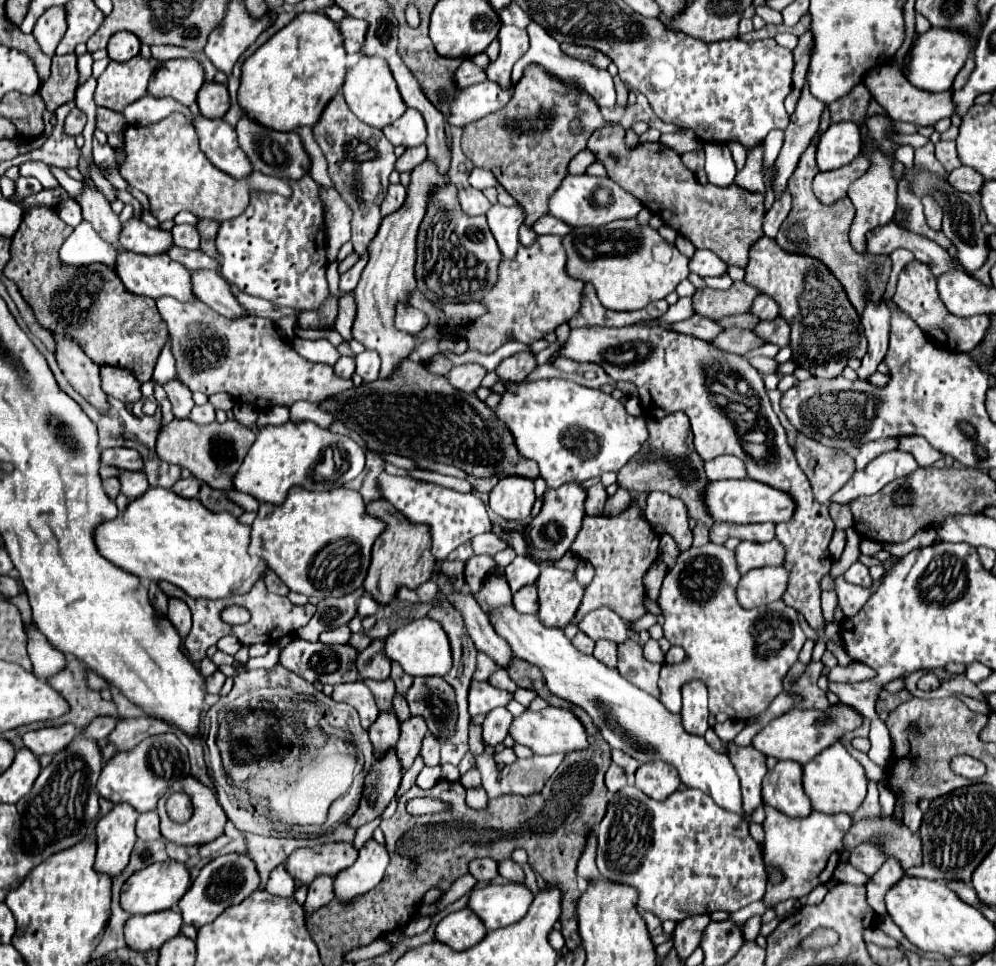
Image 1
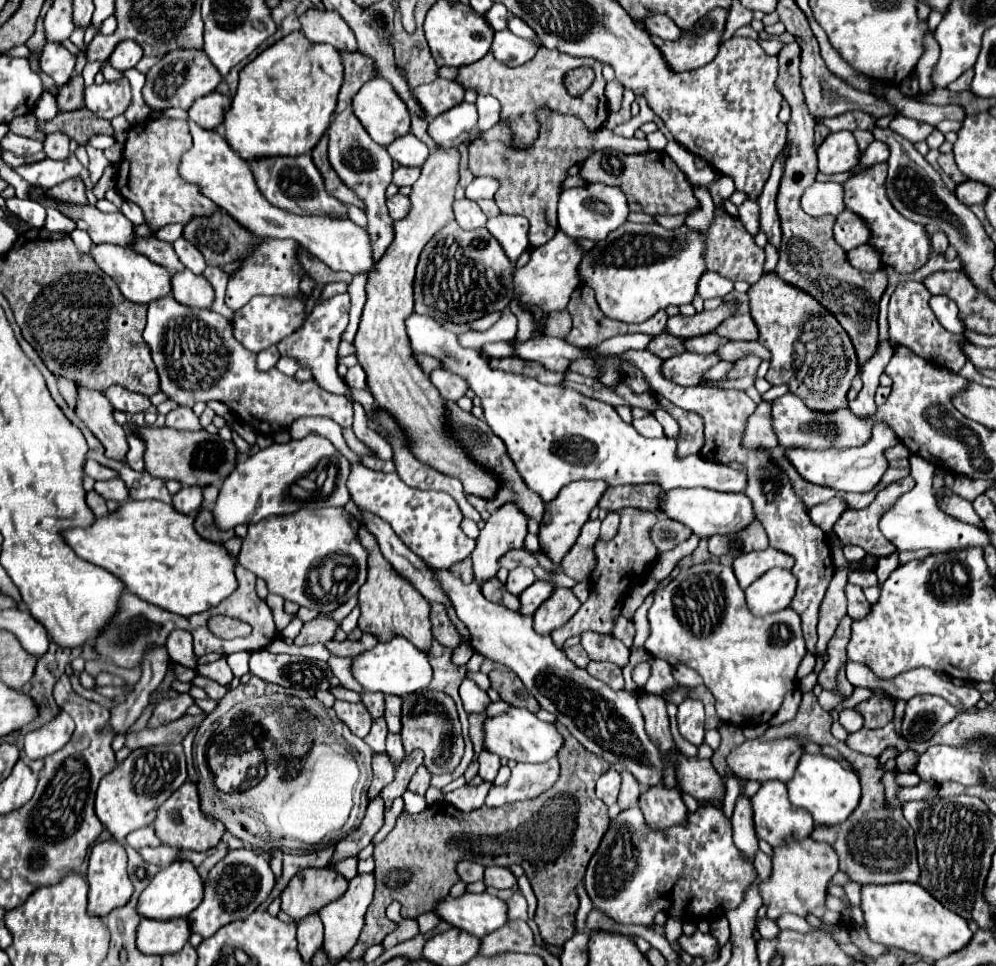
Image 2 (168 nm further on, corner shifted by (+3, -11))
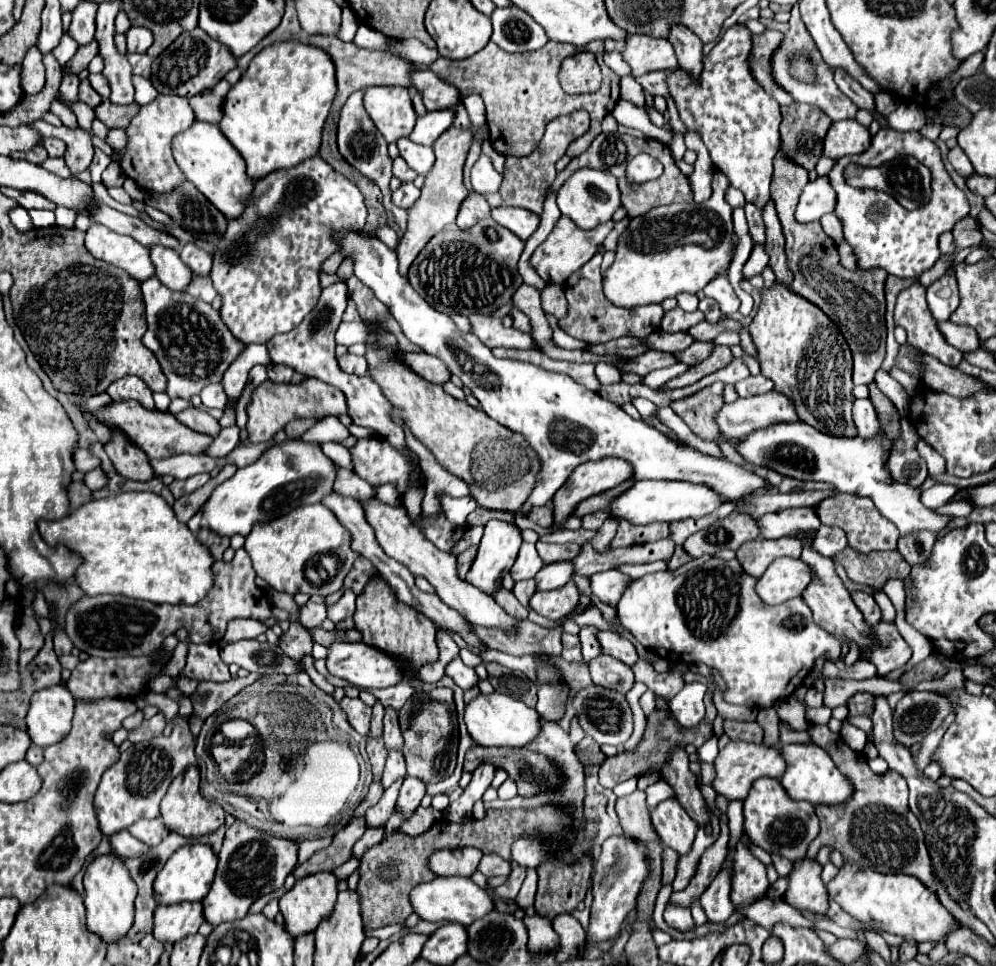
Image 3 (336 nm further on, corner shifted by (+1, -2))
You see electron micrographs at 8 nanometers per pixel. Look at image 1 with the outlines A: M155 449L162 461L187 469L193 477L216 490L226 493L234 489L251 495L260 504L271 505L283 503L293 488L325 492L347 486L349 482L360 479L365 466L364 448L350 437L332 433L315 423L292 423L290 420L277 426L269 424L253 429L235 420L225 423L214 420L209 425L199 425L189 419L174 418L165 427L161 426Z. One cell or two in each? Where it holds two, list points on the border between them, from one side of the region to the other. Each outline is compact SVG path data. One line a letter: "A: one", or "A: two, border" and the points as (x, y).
A: two, border (255, 429), (253, 442), (230, 478), (230, 484), (233, 488)

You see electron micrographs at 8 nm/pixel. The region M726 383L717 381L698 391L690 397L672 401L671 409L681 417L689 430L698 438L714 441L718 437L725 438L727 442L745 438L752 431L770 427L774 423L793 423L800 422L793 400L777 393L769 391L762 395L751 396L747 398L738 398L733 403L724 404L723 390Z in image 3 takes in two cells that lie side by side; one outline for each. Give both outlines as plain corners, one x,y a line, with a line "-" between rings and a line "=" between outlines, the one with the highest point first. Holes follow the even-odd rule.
717,381
690,397
672,401
670,407
698,438
714,441
720,437
714,418
724,404
724,387
726,383
=
772,390
769,393
738,398
733,403
723,404
723,407
717,411
714,421
717,424
720,438
725,438
727,442
732,442
732,440
745,438
749,433
757,431
757,429
770,427
774,423
800,422
800,419
795,412
793,400

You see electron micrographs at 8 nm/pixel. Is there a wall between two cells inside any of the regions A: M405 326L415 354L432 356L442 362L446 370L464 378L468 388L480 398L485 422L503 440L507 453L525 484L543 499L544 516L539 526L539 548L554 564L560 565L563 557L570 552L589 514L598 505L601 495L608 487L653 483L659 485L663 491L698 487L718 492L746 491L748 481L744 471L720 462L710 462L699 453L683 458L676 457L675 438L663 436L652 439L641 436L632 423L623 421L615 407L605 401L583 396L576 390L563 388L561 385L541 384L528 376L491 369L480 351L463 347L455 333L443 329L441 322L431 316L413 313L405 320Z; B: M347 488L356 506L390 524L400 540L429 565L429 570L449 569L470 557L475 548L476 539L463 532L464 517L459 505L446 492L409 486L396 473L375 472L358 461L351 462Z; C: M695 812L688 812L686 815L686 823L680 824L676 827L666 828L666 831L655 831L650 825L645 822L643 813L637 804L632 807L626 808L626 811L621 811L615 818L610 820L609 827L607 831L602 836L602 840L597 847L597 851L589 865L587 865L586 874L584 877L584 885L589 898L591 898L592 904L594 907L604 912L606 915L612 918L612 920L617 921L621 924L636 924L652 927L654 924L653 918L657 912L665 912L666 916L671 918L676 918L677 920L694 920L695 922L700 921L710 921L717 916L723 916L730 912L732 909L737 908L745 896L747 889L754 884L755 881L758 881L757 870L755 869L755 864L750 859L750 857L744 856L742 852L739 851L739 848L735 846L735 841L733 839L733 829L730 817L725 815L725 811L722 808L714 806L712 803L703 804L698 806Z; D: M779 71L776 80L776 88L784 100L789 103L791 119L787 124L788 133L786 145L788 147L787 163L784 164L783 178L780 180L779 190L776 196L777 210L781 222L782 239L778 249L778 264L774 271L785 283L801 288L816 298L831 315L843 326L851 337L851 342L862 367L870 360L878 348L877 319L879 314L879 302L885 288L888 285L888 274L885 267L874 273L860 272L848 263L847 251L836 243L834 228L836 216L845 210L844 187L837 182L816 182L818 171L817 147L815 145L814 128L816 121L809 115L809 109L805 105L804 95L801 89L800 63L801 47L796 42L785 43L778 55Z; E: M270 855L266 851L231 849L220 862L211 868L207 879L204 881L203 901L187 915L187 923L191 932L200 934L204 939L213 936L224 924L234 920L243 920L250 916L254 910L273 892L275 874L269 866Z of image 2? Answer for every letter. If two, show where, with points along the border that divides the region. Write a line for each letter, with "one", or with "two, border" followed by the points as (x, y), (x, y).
A: two, border (608, 486), (601, 480), (574, 480), (567, 483), (553, 499), (544, 503)
B: one
C: one
D: two, border (815, 182), (800, 196), (800, 206), (808, 215), (818, 217), (832, 214), (835, 217)
E: one

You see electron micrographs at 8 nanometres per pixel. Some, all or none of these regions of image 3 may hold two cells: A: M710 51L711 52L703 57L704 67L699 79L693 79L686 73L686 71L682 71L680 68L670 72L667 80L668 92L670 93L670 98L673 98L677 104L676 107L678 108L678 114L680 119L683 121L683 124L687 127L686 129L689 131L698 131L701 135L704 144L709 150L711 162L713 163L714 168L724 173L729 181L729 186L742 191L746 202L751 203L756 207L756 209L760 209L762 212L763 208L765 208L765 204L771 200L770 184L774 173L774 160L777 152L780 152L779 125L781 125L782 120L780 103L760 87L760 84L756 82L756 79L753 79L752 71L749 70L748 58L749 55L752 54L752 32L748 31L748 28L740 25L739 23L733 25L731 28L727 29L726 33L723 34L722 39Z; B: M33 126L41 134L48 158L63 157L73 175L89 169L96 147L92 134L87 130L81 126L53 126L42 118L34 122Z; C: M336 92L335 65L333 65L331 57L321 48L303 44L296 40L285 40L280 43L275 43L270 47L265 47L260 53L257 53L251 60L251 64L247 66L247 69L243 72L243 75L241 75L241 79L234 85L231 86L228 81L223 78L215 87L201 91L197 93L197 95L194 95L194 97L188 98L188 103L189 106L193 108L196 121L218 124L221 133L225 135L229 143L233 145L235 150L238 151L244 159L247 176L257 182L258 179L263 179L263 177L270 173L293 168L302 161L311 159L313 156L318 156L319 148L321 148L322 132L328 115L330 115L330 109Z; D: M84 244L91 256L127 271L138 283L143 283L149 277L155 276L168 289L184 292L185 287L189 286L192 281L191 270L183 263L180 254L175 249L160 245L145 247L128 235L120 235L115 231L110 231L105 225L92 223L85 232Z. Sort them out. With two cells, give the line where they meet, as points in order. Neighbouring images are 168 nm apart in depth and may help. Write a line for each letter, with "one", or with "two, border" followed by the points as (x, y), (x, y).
A: one
B: two, border (42, 140), (49, 137), (58, 138), (65, 146), (63, 156)
C: two, border (232, 86), (222, 100), (222, 117), (217, 123)
D: two, border (148, 248), (150, 261), (154, 267), (154, 275)

